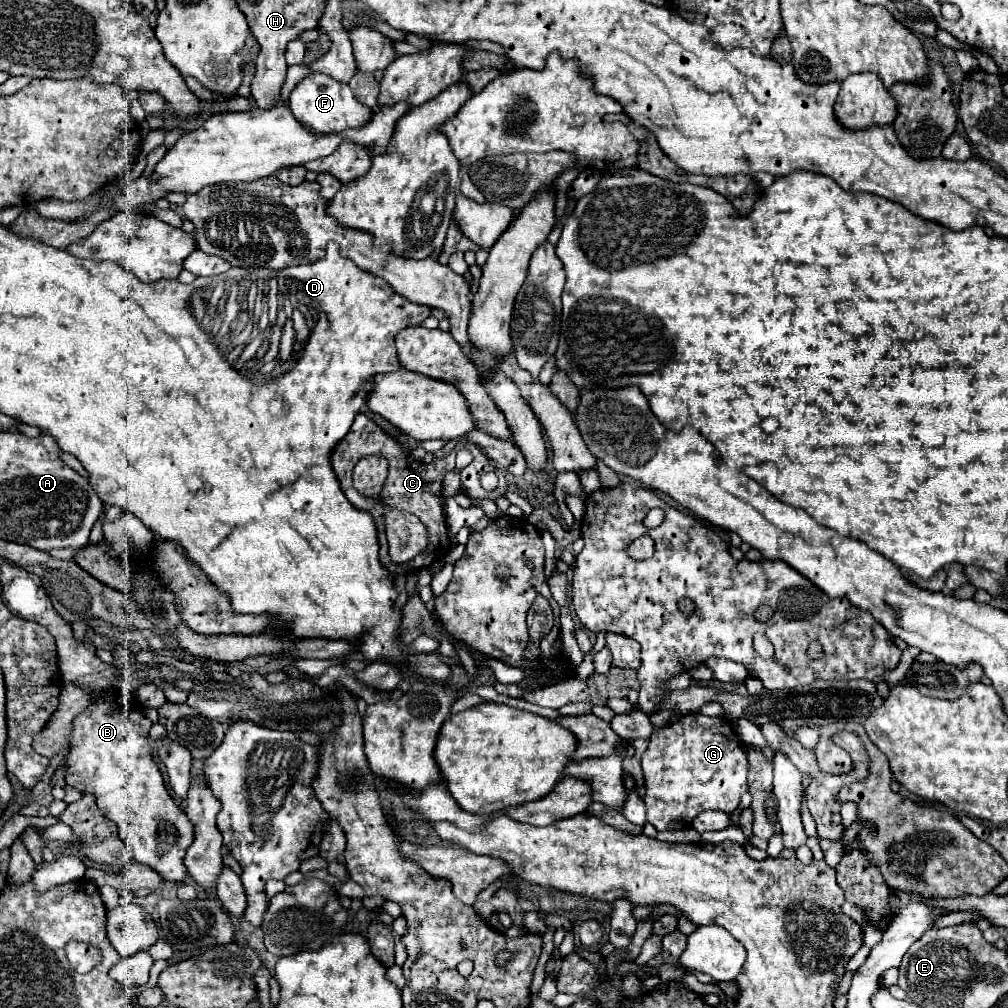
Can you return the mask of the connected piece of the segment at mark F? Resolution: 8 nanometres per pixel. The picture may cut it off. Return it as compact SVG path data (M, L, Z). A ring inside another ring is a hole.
M310 74L300 84L296 84L296 88L290 94L290 110L300 124L306 124L312 130L324 132L324 134L342 132L348 128L360 128L372 116L372 108L360 104L354 98L348 84L340 84L324 74Z

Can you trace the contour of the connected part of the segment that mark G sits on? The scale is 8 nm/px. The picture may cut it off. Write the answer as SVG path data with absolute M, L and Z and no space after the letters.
M694 712L694 714L686 714L682 716L680 720L672 722L670 726L666 728L658 728L652 738L650 738L650 744L642 756L642 770L644 770L644 780L646 780L646 814L648 814L648 822L656 828L656 830L682 830L682 828L688 828L692 824L692 820L702 814L704 810L722 810L722 812L734 812L738 808L738 802L742 798L742 794L748 792L748 754L744 752L744 744L740 742L738 734L734 732L732 728L732 722L726 720L726 718L720 718L720 716L704 716L700 712Z

